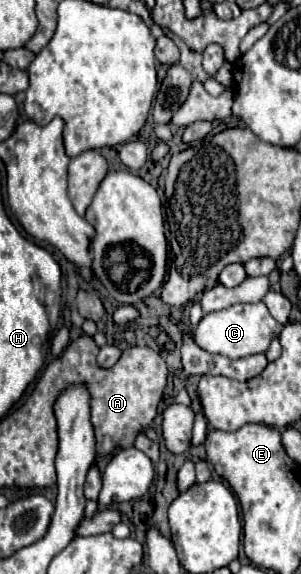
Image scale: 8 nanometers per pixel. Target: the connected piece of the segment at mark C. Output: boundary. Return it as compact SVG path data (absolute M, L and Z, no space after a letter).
M263 302L257 304L235 304L219 312L211 312L201 318L193 332L193 340L199 348L211 352L211 354L221 354L227 358L243 358L259 352L267 352L271 338L275 338L281 332L283 324L279 324L267 310Z

